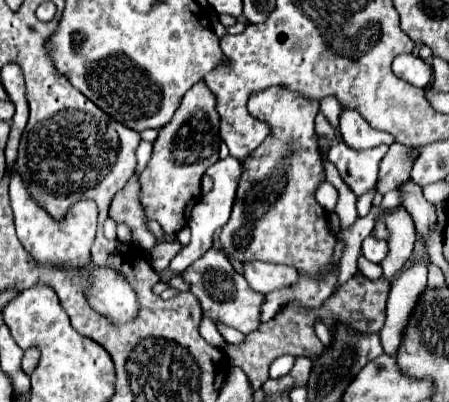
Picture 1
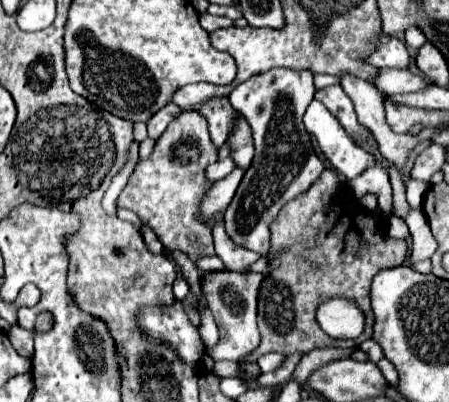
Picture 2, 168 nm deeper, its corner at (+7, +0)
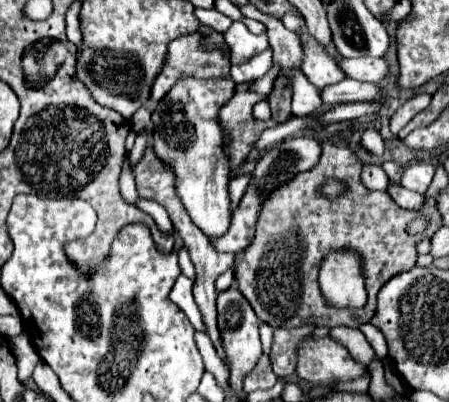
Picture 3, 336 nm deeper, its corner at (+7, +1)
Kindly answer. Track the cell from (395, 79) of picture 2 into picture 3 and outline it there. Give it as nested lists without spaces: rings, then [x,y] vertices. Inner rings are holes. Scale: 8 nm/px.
[[[345,58],[341,62],[345,76],[361,82],[381,82],[389,76],[389,64],[383,58]]]

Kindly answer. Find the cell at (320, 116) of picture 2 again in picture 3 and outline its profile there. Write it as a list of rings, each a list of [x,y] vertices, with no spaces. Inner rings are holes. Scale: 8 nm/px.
[[[289,72],[291,80],[293,80],[293,116],[311,116],[317,114],[323,108],[321,102],[321,94],[319,90],[303,76],[303,72]]]

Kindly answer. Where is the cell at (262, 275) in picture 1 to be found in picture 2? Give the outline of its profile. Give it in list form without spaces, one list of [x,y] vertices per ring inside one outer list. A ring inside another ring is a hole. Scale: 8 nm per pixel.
[[[219,219],[213,225],[213,239],[215,239],[215,253],[225,263],[227,269],[243,273],[251,263],[257,261],[257,253],[247,251],[231,241],[231,237],[225,231],[225,221]]]

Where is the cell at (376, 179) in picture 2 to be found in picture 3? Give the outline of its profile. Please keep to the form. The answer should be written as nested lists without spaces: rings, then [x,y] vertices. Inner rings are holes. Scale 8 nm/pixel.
[[[369,124],[369,128],[363,132],[363,136],[361,136],[361,146],[363,146],[369,154],[383,156],[383,152],[385,152],[385,144],[383,144],[383,138],[379,136],[375,124]]]

